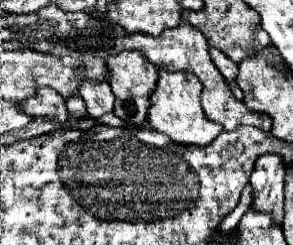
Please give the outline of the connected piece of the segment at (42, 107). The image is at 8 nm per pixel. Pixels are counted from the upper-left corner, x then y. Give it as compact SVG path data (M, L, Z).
M38 91L38 95L34 95L34 99L26 99L18 103L20 109L30 115L30 117L48 117L50 121L58 123L58 125L66 125L68 121L68 109L66 103L62 103L62 99L58 99L58 95L54 95L54 91Z

